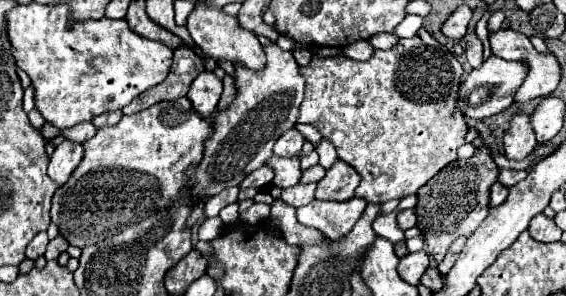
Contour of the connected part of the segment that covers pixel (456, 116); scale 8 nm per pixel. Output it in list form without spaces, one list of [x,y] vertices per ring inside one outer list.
[[[425,28],[409,40],[399,40],[391,50],[375,50],[367,62],[355,62],[343,54],[327,58],[313,54],[311,62],[301,68],[301,76],[305,76],[307,84],[297,120],[315,126],[321,136],[337,148],[339,158],[359,172],[363,180],[355,190],[357,198],[379,204],[391,198],[401,200],[415,194],[417,188],[429,182],[441,168],[457,160],[457,148],[465,144],[469,128],[465,116],[457,112],[461,74],[463,68],[457,58]]]

